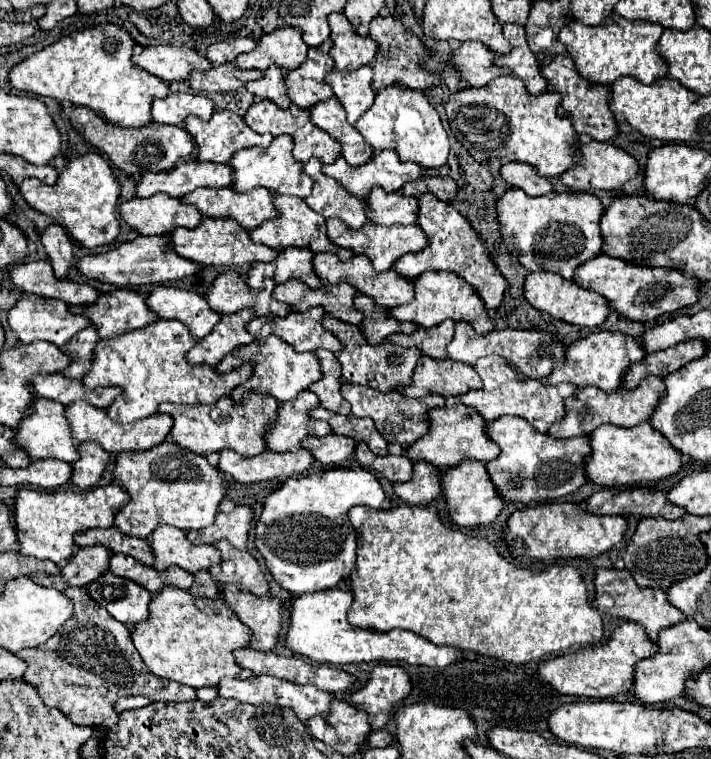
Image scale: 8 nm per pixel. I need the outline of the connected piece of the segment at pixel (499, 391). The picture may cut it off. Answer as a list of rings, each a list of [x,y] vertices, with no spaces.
[[[484,357],[478,363],[474,363],[474,371],[480,375],[484,385],[478,391],[466,391],[458,395],[456,397],[458,403],[476,409],[484,421],[494,421],[496,417],[502,415],[522,417],[530,425],[534,425],[534,429],[538,429],[540,433],[546,433],[554,421],[564,417],[566,413],[564,401],[576,391],[574,385],[566,385],[566,383],[558,387],[548,387],[542,385],[540,381],[526,381],[524,377],[518,377],[518,373],[506,361],[502,361],[502,357]]]

